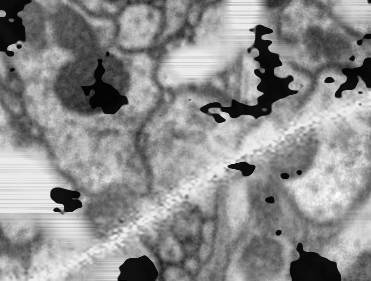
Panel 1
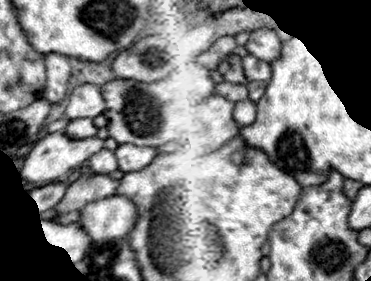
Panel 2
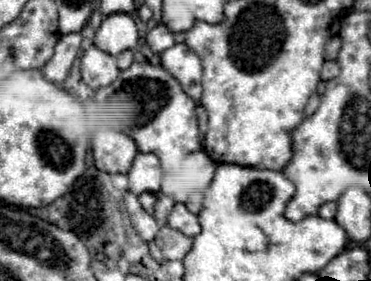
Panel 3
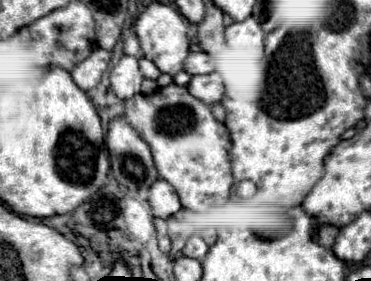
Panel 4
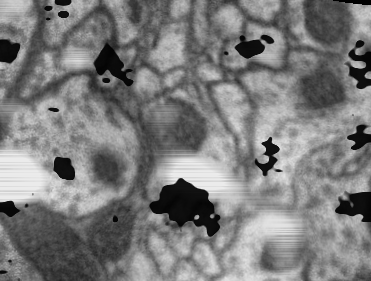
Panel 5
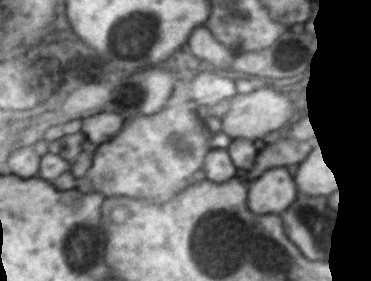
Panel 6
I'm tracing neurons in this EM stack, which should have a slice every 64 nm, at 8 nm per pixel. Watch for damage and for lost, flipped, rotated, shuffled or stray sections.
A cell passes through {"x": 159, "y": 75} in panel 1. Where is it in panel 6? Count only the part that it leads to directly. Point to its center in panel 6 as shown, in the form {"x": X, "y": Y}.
{"x": 217, "y": 166}

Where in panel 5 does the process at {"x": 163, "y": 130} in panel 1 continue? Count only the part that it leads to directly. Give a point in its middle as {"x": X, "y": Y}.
{"x": 179, "y": 127}

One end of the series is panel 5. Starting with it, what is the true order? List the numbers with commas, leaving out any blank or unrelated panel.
5, 3, 2, 4, 6, 1

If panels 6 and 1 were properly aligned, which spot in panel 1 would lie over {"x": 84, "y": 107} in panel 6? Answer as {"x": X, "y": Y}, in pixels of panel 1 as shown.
{"x": 227, "y": 216}

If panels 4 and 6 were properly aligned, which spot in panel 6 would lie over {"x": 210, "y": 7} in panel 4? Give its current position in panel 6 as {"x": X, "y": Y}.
{"x": 303, "y": 148}

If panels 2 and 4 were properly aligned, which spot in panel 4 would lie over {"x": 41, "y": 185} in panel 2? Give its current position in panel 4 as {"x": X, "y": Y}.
{"x": 180, "y": 11}

